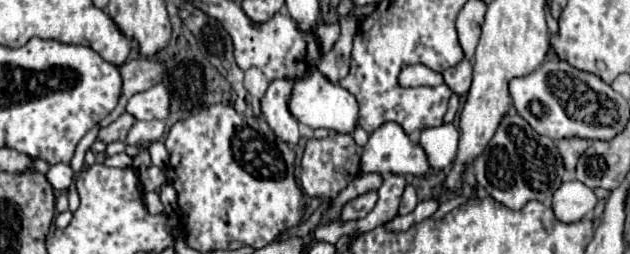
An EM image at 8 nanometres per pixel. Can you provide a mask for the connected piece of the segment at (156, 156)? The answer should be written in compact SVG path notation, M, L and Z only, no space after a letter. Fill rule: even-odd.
M153 142L153 144L149 146L149 152L151 152L151 164L153 164L153 166L159 166L159 168L165 168L165 166L167 166L169 154L167 154L163 142Z

